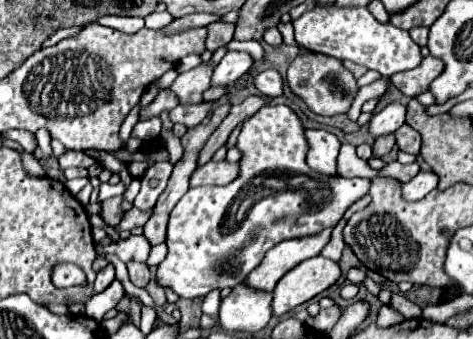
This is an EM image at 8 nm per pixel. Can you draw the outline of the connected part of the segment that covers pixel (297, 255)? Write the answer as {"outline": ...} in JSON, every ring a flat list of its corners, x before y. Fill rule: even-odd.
{"outline":[[327,227,327,229,319,231,317,235,281,241,277,247,269,249,269,255,265,255,265,259,261,261,257,271,249,273,249,279,245,279,245,283,259,291,273,291,277,281,289,269,299,265,303,259,309,259,309,257,315,257,321,253,321,249,331,239,331,231,333,229]]}

